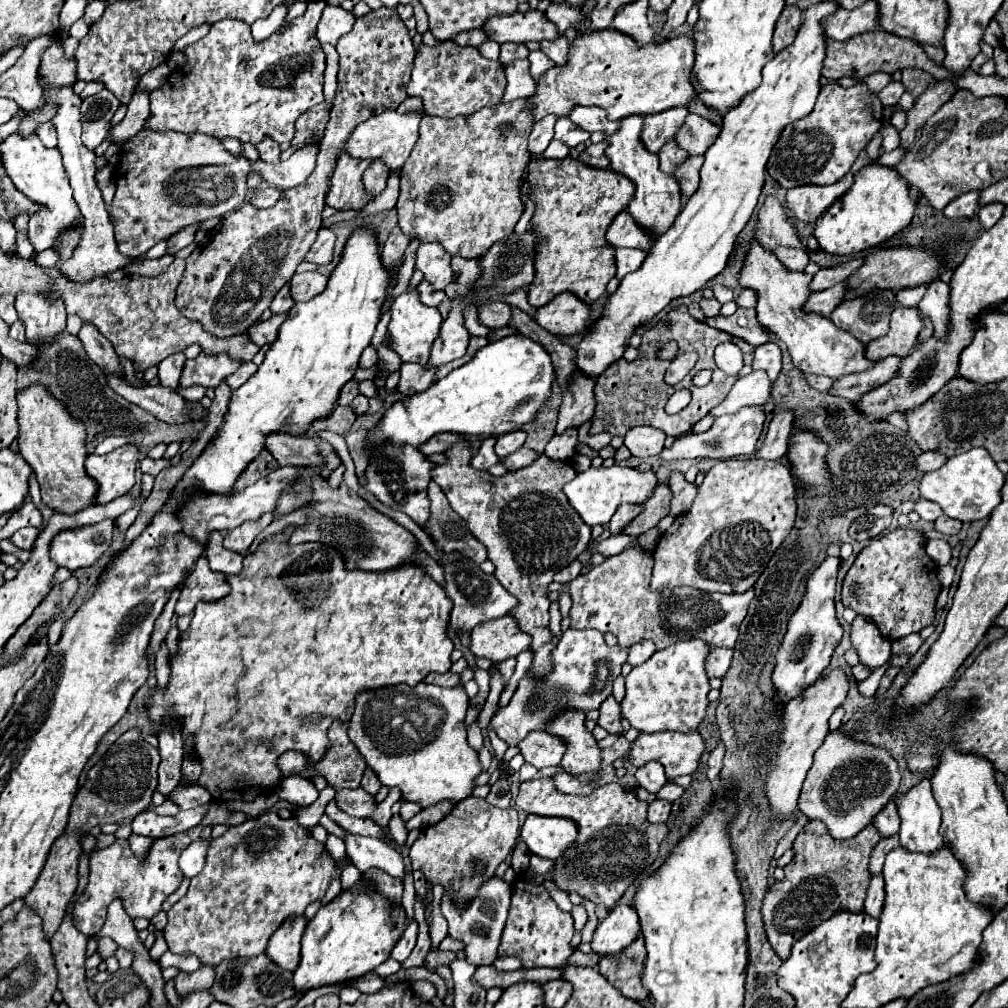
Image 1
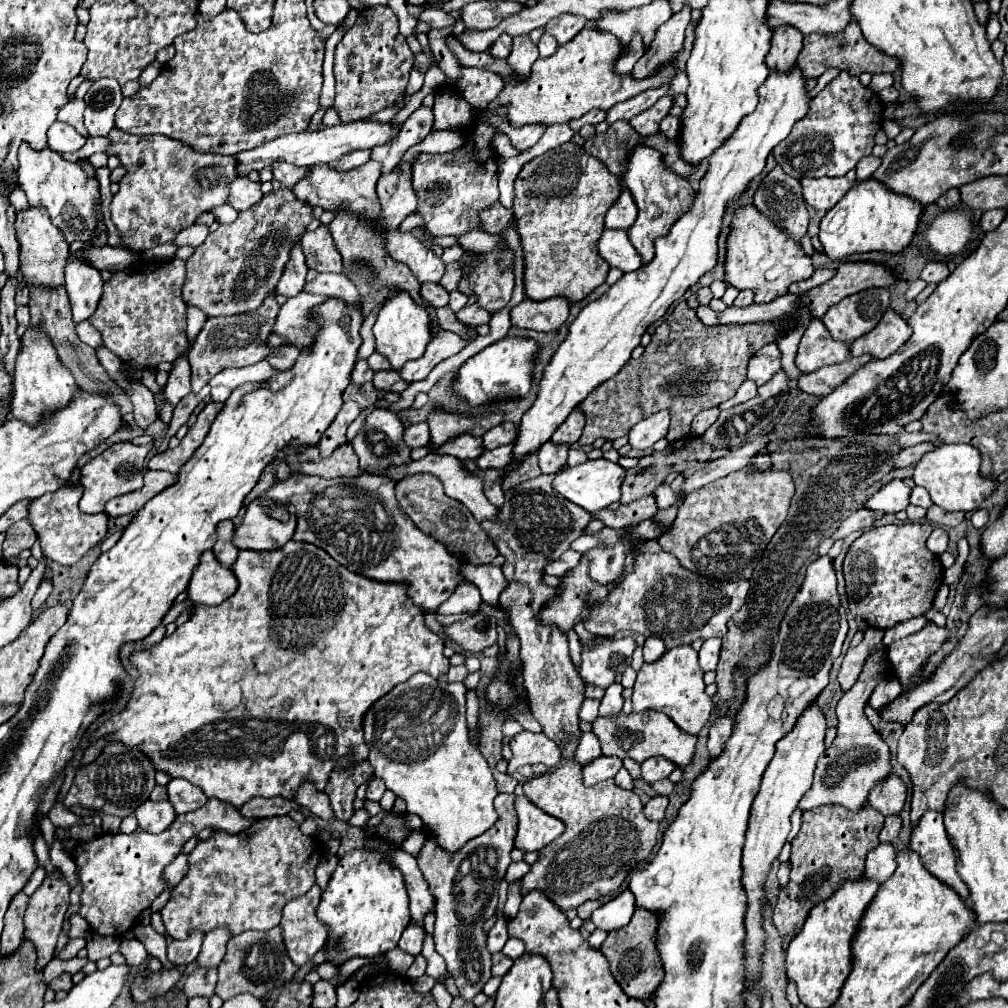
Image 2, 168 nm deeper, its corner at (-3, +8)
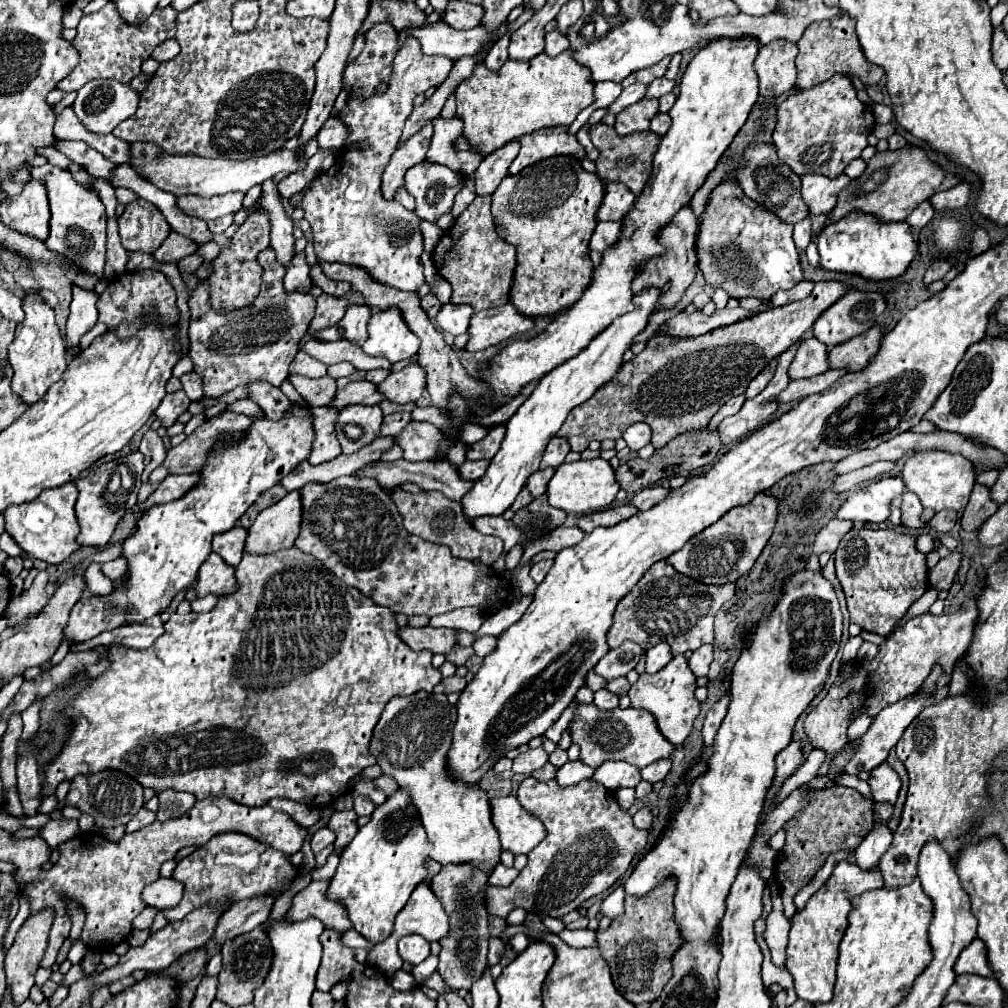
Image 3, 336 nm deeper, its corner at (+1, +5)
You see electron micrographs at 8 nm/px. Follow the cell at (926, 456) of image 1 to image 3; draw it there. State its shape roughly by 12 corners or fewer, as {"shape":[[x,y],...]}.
{"shape":[[880,461],[864,469],[838,475],[836,493],[848,493],[894,467],[894,461]]}

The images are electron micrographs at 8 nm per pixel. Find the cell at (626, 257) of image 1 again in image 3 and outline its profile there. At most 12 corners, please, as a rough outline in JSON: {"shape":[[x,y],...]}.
{"shape":[[598,221],[590,249],[604,251],[616,243],[620,225]]}

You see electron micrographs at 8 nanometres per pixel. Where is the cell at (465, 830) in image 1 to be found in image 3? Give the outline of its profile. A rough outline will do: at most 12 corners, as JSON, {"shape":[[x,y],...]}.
{"shape":[[442,867],[432,877],[452,917],[438,973],[470,989],[488,953],[488,875]]}

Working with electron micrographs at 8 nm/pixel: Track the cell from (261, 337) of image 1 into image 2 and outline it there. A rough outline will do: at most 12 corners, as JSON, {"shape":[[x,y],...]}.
{"shape":[[324,296],[286,300],[272,332],[300,348],[312,342],[308,314]]}

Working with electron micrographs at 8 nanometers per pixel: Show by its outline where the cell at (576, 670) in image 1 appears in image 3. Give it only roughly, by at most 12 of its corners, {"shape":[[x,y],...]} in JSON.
{"shape":[[624,641],[594,667],[606,681],[624,677],[642,657],[642,647]]}

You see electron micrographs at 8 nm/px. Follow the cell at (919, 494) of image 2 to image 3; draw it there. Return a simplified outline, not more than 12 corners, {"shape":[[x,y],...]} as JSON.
{"shape":[[910,491],[902,495],[902,525],[920,523],[922,503]]}

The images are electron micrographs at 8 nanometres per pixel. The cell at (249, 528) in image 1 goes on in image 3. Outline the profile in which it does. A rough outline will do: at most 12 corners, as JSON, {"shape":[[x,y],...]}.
{"shape":[[290,491],[248,529],[248,553],[276,553],[300,535],[302,499]]}

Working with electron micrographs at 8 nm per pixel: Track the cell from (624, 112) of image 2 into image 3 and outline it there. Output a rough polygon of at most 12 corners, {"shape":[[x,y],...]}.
{"shape":[[666,77],[648,85],[648,95],[660,99],[674,89],[674,81]]}

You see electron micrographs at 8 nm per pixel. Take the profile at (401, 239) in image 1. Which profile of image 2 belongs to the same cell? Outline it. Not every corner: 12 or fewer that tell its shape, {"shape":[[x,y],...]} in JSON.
{"shape":[[410,164],[380,176],[376,194],[386,228],[416,212]]}

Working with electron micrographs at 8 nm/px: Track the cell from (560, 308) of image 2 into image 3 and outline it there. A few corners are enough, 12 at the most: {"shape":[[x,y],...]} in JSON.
{"shape":[[512,303],[470,319],[466,351],[508,341],[534,329]]}

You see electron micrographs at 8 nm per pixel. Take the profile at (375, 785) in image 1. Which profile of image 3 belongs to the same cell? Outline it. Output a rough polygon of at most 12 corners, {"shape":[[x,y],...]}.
{"shape":[[354,797],[354,811],[372,815],[376,805],[368,797]]}

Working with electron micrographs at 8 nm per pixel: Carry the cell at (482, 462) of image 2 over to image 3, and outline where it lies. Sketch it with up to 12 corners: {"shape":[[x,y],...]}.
{"shape":[[464,461],[456,467],[460,477],[476,481],[488,469],[488,461]]}

